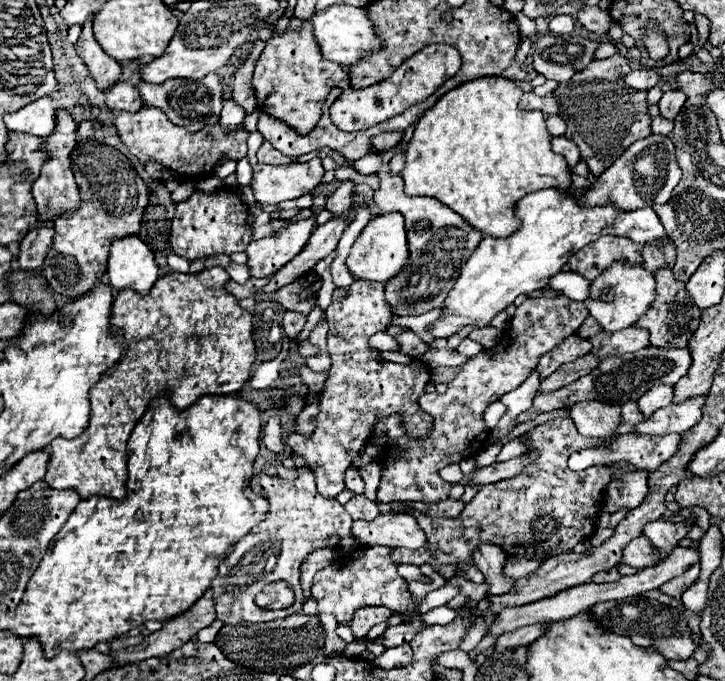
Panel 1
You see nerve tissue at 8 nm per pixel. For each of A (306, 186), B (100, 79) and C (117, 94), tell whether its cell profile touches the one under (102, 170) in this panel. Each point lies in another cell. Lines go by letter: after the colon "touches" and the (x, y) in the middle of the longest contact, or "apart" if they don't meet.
A: apart
B: apart
C: apart

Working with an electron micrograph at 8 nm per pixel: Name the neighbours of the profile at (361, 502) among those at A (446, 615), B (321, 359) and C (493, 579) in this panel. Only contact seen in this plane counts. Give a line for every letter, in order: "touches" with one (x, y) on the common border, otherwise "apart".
A: apart
B: apart
C: apart

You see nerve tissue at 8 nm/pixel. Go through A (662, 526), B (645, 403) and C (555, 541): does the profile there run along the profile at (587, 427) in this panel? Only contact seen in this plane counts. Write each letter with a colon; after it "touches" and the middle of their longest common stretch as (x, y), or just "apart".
A: apart
B: apart
C: touches (585, 434)

